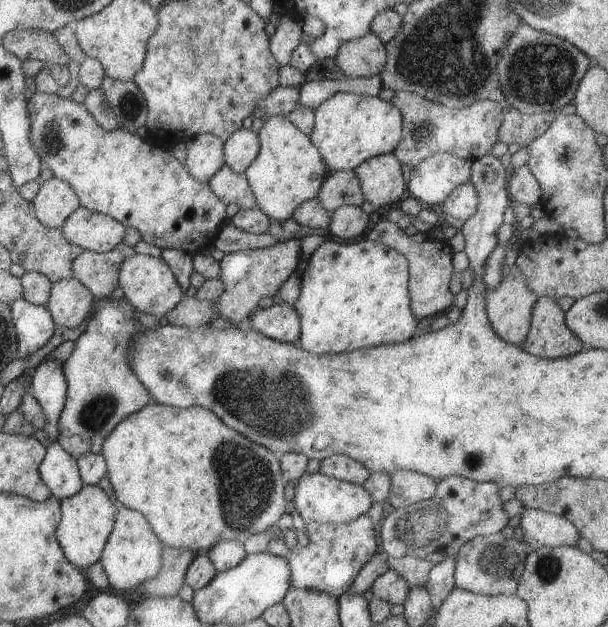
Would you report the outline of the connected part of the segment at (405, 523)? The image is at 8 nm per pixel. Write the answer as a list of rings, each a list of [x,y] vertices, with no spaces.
[[[458,475],[439,480],[430,499],[393,509],[383,518],[379,531],[382,554],[393,559],[410,555],[435,565],[445,556],[456,554],[473,536],[500,533],[509,518],[498,490],[493,482],[483,483]]]

